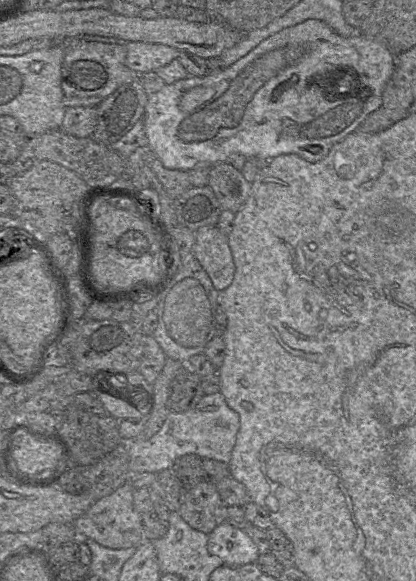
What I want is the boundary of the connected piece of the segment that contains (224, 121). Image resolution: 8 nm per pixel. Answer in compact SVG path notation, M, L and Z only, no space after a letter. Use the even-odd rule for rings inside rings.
M308 19L264 39L249 53L219 73L207 73L204 76L188 76L172 84L166 84L158 92L149 95L143 117L147 145L153 150L156 158L161 161L164 167L181 171L189 171L198 163L216 164L226 162L232 154L241 154L247 158L260 157L265 160L271 160L274 157L284 154L296 154L310 163L316 163L325 158L335 144L358 130L367 116L382 105L383 91L393 75L395 65L396 56L382 42L368 38L362 34L342 37L335 33L326 23L316 19ZM341 75L352 76L352 89L346 89L346 83L343 83L343 92L339 94L339 97L343 97L343 105L342 103L337 103L336 93L333 93L333 80ZM196 86L212 87L215 89L215 94L210 100L192 112L180 110L179 101L182 95L187 90Z

